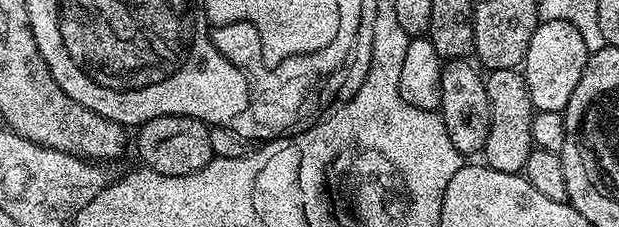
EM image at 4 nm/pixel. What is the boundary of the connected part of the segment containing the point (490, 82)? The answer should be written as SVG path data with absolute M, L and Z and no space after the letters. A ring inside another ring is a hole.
M518 68L490 70L485 80L489 99L489 139L485 139L482 160L493 171L522 174L525 159L529 159L533 148L533 119L537 112L527 81Z

